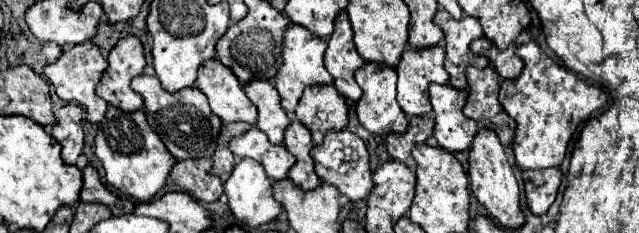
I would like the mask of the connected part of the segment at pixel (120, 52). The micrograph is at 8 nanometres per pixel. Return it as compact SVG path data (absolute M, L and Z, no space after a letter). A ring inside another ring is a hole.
M127 35L119 39L107 59L109 67L97 85L97 95L127 113L141 109L143 97L131 89L131 79L145 69L145 55L139 37Z

